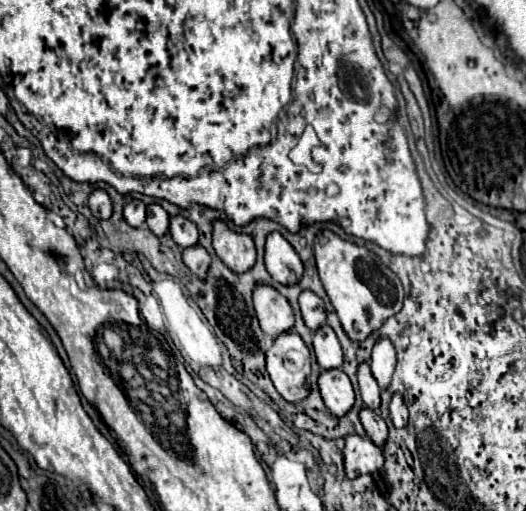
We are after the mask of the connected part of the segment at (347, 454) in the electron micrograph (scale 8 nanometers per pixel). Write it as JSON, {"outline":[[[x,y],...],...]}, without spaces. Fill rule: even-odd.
{"outline":[[[356,434],[346,438],[342,454],[344,454],[344,472],[348,478],[378,472],[384,464],[382,448],[378,448],[370,438],[362,438]]]}

